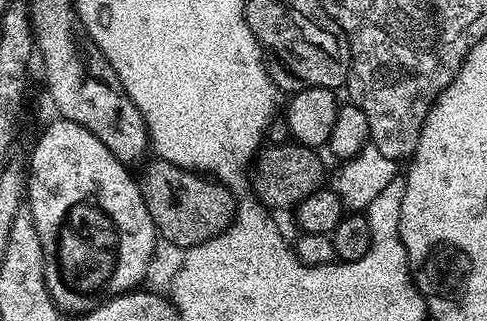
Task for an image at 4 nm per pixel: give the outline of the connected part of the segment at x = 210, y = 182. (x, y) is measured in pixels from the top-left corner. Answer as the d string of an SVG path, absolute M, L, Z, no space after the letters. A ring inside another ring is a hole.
M154 161L140 186L155 232L174 247L189 249L224 233L236 218L236 202L227 184L206 173L189 171L174 163Z

